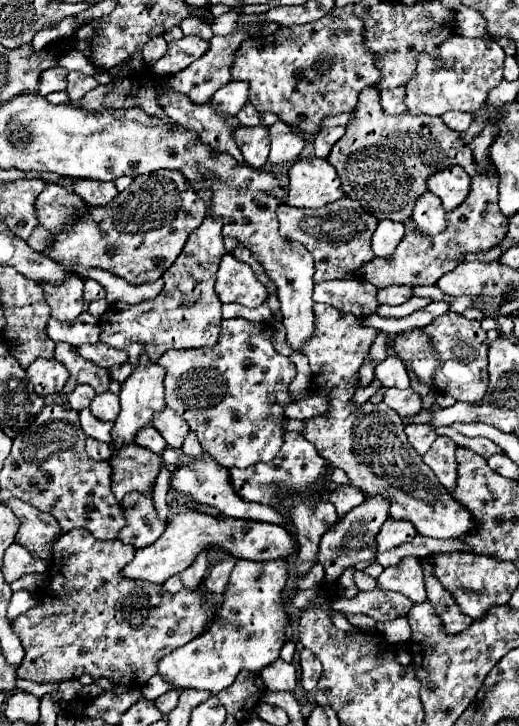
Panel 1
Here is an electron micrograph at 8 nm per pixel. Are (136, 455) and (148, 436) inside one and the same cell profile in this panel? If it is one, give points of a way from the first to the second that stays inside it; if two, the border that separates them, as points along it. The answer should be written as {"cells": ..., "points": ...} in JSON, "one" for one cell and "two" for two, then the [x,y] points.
{"cells":"two","points":[[134,443],[139,444],[140,446],[142,446],[142,448],[152,450],[154,454],[161,455]]}

